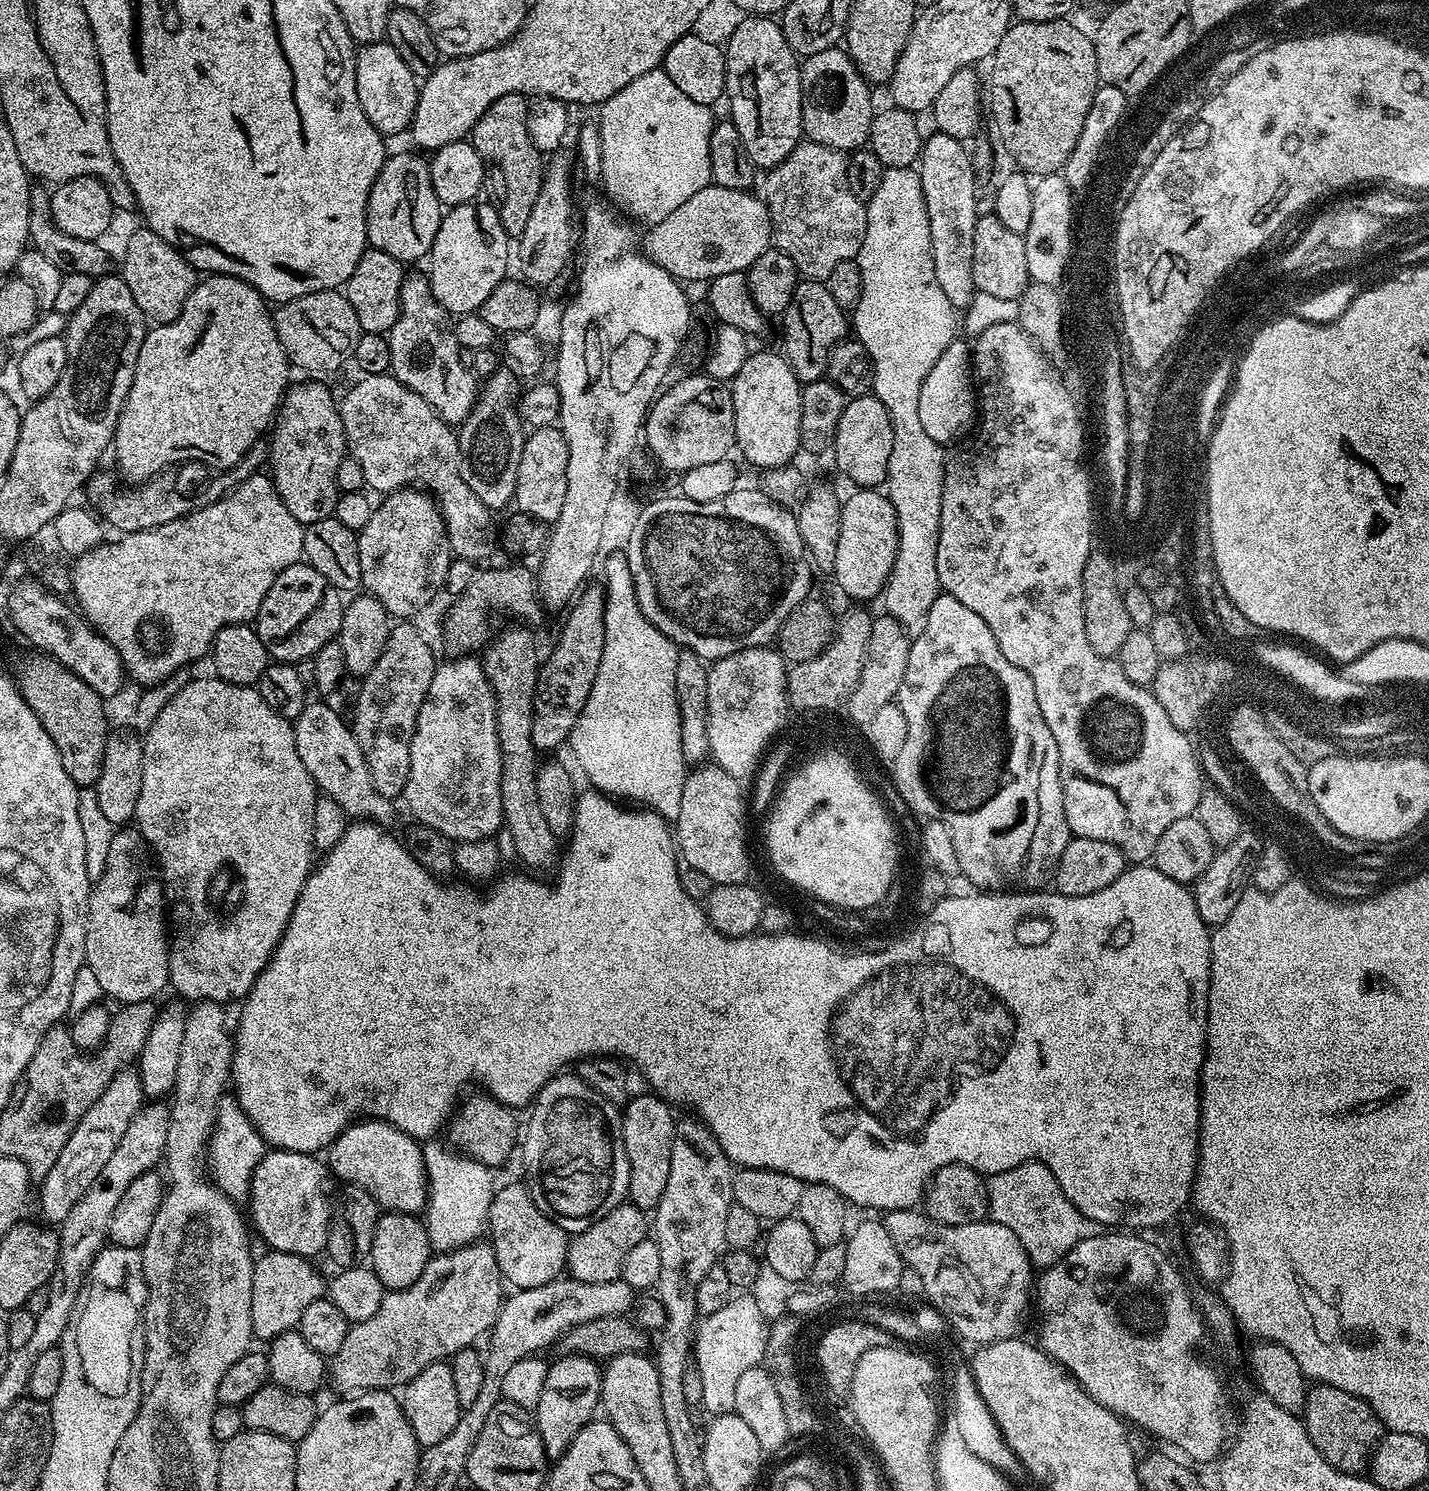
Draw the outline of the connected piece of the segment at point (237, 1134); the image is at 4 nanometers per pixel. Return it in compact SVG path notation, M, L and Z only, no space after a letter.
M234 1098L221 1099L216 1109L216 1126L206 1149L206 1164L211 1179L233 1202L247 1201L250 1182L258 1162L264 1157L266 1145L242 1106Z

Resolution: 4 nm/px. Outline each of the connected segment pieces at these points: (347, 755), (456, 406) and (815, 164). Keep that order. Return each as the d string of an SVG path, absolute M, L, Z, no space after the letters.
M309 702L305 704L302 714L298 714L292 729L294 742L298 746L298 758L302 758L302 766L306 766L310 778L323 795L334 798L334 802L338 802L338 806L342 806L353 821L371 822L387 829L393 827L396 808L392 804L395 803L374 790L366 758L362 758L362 750L358 750L358 742L345 717L343 720L328 704Z
M405 275L398 322L394 322L392 331L387 333L391 375L402 382L402 386L414 390L418 398L426 398L446 423L459 426L476 404L478 380L472 368L462 362L461 346L453 335L453 325L449 312L434 298L431 279L427 275Z
M802 142L778 167L767 173L768 181L764 184L763 195L766 197L769 220L772 223L772 240L775 247L792 259L797 273L803 279L827 281L830 270L834 270L838 262L856 260L860 255L862 238L866 234L868 209L865 201L850 194L847 169L848 156L845 153L830 149L829 146Z

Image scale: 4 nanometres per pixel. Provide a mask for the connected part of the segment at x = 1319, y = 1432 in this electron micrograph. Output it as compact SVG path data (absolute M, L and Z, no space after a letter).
M1313 1383L1307 1389L1302 1419L1306 1426L1306 1434L1310 1434L1310 1442L1314 1442L1314 1446L1318 1446L1318 1454L1322 1454L1322 1458L1326 1458L1326 1462L1330 1462L1330 1466L1343 1472L1363 1473L1369 1467L1373 1448L1386 1431L1380 1422L1380 1415L1369 1406L1367 1400L1350 1394L1346 1390L1338 1390L1338 1386L1329 1384Z

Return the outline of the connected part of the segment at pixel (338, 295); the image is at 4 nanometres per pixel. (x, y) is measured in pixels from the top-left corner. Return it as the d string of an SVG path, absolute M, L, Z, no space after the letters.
M343 291L315 292L302 298L283 301L275 309L272 321L278 334L278 342L282 342L282 350L288 356L289 365L293 369L301 368L304 372L336 372L344 363L351 361L356 355L358 338L362 334L358 326L358 314L354 314L354 306L350 306Z

